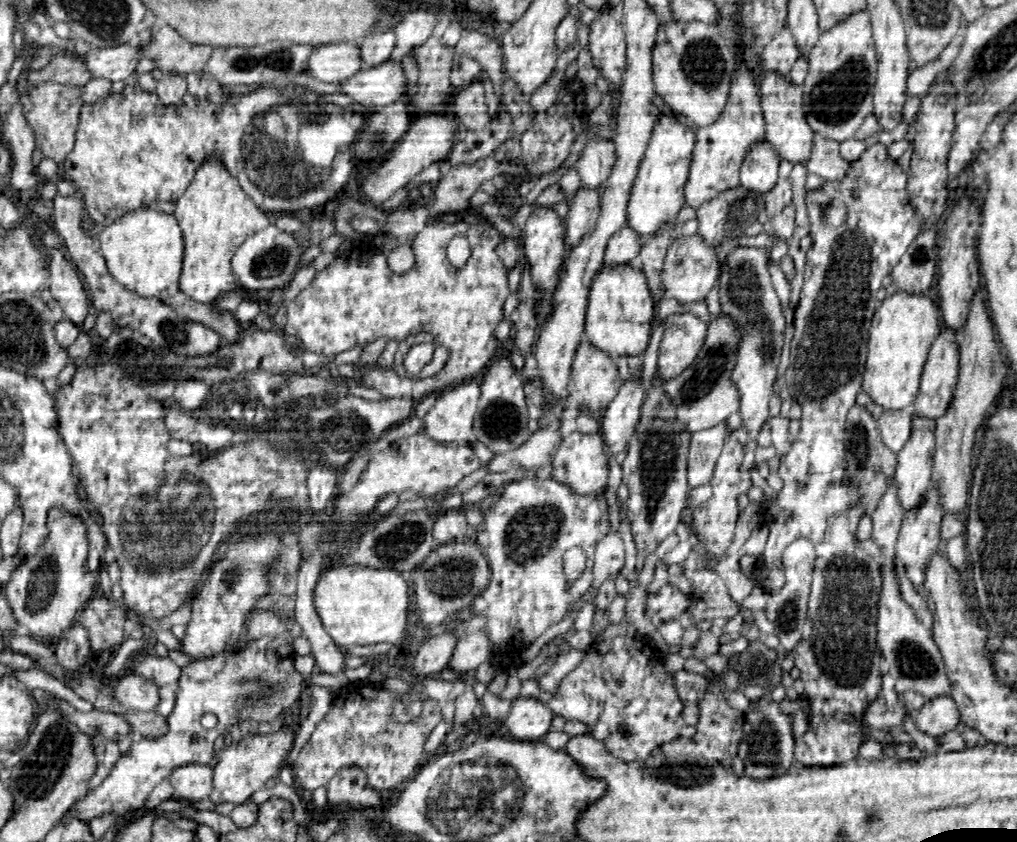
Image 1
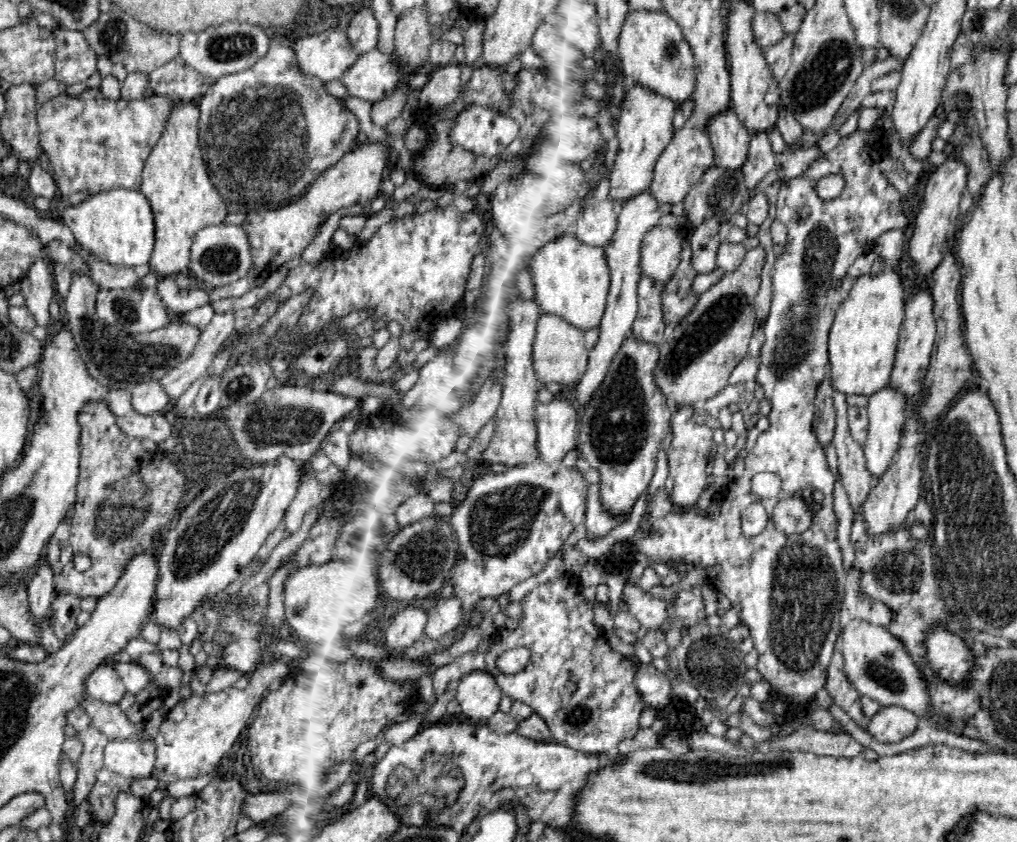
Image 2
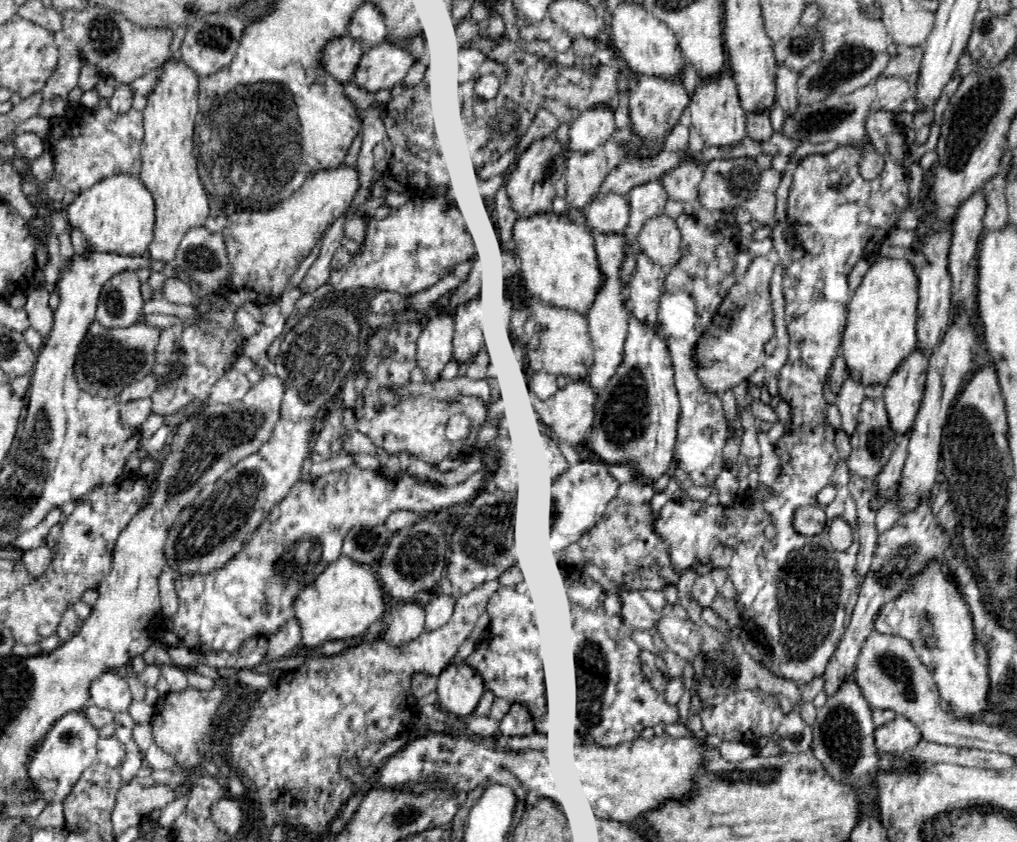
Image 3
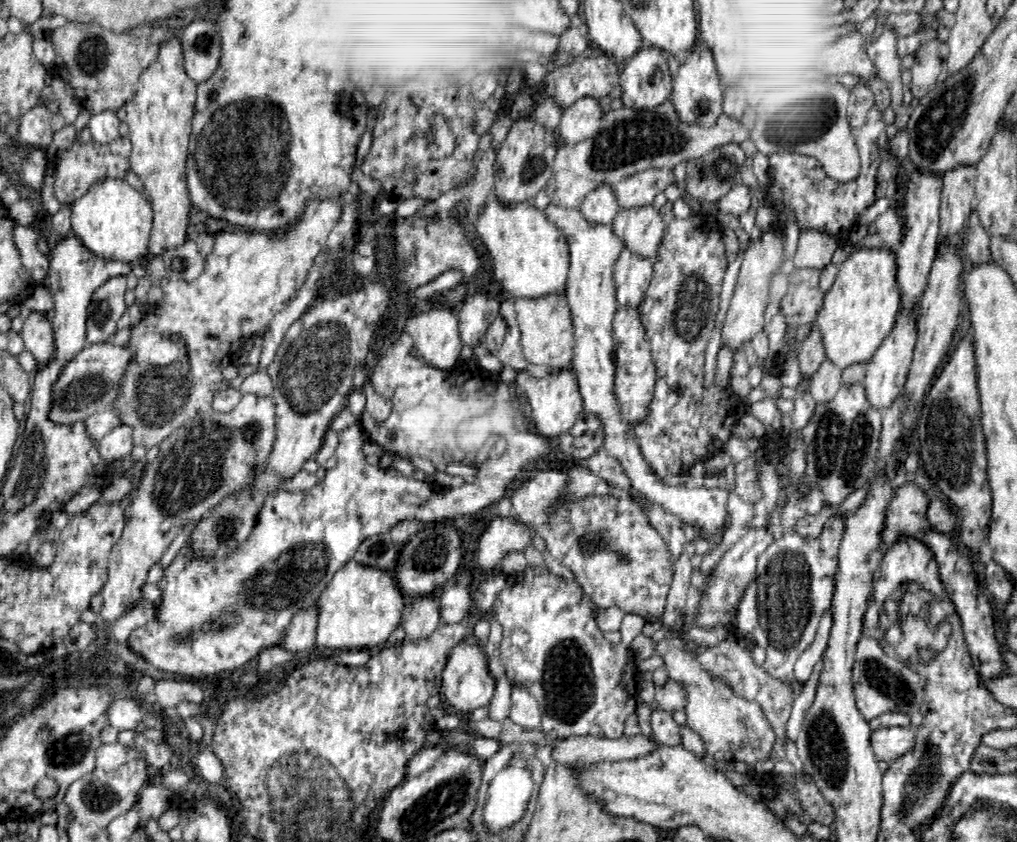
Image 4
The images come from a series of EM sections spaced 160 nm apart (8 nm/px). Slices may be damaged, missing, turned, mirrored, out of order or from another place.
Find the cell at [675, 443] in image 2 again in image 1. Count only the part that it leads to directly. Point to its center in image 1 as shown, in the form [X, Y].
[714, 522]

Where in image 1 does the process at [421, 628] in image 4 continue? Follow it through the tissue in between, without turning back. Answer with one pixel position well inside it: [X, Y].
[435, 655]

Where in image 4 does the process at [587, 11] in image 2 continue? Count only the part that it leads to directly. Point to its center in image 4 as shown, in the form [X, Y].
[540, 13]

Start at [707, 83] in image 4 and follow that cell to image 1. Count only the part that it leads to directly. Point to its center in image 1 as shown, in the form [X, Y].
[760, 173]

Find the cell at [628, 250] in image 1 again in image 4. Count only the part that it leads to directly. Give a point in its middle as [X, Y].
[601, 207]

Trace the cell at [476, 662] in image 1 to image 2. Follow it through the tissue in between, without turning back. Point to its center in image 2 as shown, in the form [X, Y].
[445, 616]

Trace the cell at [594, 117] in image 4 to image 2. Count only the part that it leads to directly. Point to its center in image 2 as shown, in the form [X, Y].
[577, 137]

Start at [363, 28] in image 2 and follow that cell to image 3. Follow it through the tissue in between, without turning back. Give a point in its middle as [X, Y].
[366, 24]

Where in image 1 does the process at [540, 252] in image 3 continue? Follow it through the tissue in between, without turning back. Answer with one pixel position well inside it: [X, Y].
[620, 317]

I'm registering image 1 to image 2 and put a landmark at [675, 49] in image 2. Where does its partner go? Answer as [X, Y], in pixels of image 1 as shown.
[698, 56]

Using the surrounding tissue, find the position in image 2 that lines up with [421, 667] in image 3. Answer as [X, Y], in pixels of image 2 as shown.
[435, 660]

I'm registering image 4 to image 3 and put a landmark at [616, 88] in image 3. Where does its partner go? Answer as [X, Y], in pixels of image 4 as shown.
[597, 94]

